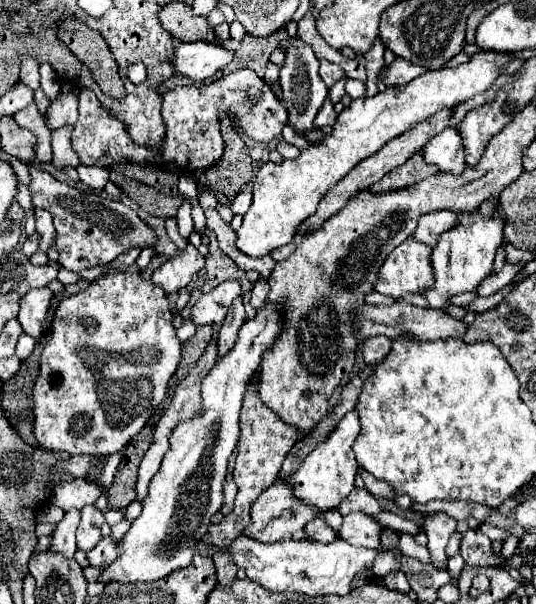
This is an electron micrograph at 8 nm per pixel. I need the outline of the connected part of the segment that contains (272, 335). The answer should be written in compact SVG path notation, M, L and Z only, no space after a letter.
M266 303L252 319L246 319L238 331L234 349L218 359L202 381L202 409L178 423L170 435L170 449L164 455L160 471L152 477L148 497L142 503L140 517L130 525L120 541L120 555L106 565L98 577L100 583L146 583L190 565L194 545L206 533L212 515L222 507L222 483L228 459L240 437L238 417L242 397L252 373L260 367L264 351L276 341L282 327L282 307Z

